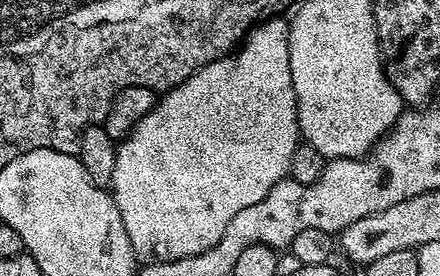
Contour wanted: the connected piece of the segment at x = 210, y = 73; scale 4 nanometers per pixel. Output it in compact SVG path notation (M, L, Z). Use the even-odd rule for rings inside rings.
M268 16L248 31L242 45L235 52L227 54L224 58L206 64L194 76L190 76L173 90L161 93L156 106L128 133L116 147L116 163L114 176L110 183L110 193L116 200L118 212L122 212L122 220L126 224L126 232L130 236L137 251L153 250L160 260L175 260L178 258L193 258L217 246L226 228L231 226L234 216L242 212L242 208L250 208L250 204L258 204L272 188L282 179L289 177L292 169L292 157L297 146L301 145L300 121L296 115L296 93L290 76L290 22L287 17Z

